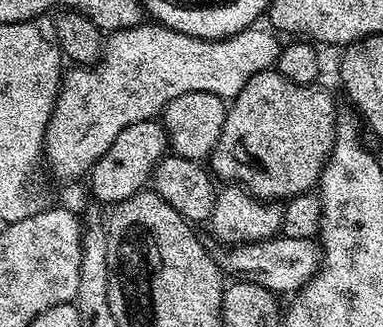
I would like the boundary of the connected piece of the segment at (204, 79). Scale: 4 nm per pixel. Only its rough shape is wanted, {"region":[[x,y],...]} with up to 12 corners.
{"region":[[154,21],[62,76],[45,167],[79,179],[185,93],[234,100],[280,40]]}

